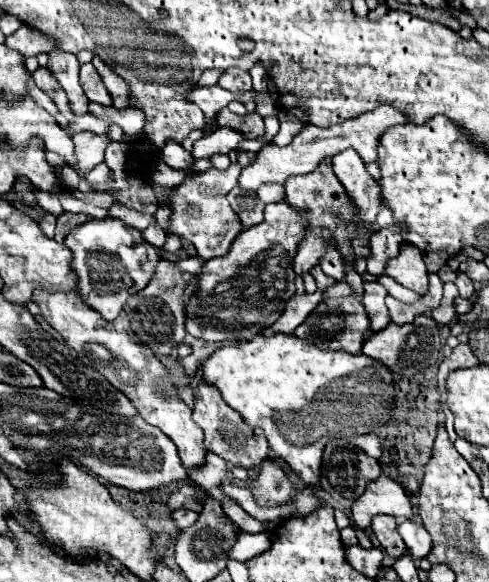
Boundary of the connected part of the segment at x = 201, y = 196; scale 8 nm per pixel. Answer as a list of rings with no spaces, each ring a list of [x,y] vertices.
[[[230,164],[224,172],[218,168],[210,168],[206,172],[198,172],[192,176],[186,176],[182,184],[172,188],[166,194],[168,206],[172,210],[170,214],[170,232],[180,236],[182,240],[188,240],[194,244],[200,258],[210,260],[220,254],[226,254],[228,246],[234,242],[234,238],[240,232],[240,220],[236,218],[226,195],[234,186],[240,176],[240,164]]]

